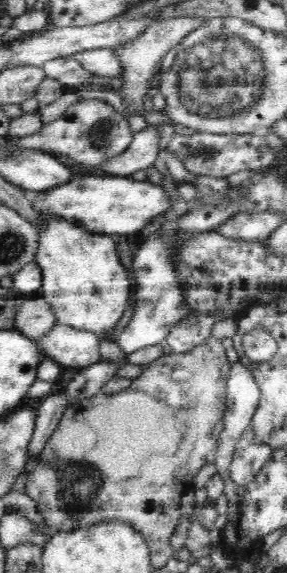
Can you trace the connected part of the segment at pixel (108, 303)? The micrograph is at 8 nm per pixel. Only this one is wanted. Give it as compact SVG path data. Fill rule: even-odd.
M40 212L42 226L36 226L38 233L38 249L35 255L36 266L42 273L42 286L39 294L51 306L57 324L65 324L75 329L104 332L109 334L123 317L124 308L129 303L133 288L133 280L117 255L117 245L110 235L95 233L83 229L72 221L59 216Z

